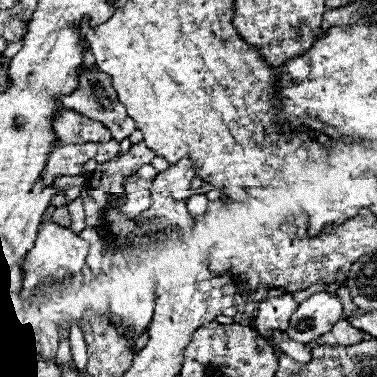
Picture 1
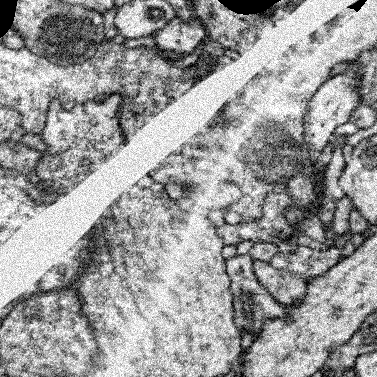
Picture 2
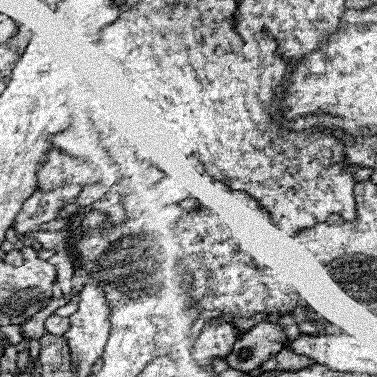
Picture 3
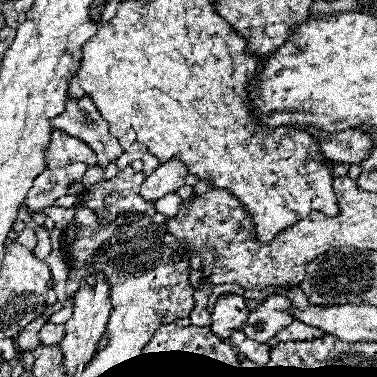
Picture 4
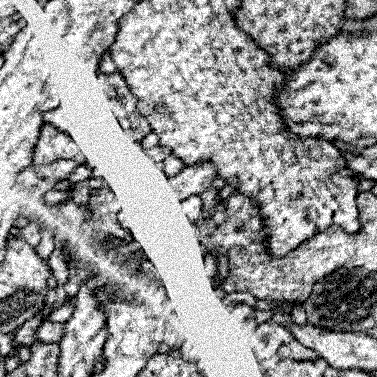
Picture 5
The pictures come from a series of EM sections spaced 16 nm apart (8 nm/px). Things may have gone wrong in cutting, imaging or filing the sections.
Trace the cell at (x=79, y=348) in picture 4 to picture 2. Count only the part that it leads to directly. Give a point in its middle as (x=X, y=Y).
(x=332, y=104)

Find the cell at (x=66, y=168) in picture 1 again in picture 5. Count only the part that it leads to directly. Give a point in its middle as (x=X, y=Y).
(x=36, y=180)

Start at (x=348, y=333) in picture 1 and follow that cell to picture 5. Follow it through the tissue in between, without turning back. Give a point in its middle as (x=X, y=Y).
(x=296, y=351)

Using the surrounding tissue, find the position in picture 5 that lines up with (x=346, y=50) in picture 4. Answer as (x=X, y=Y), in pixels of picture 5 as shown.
(x=375, y=69)

